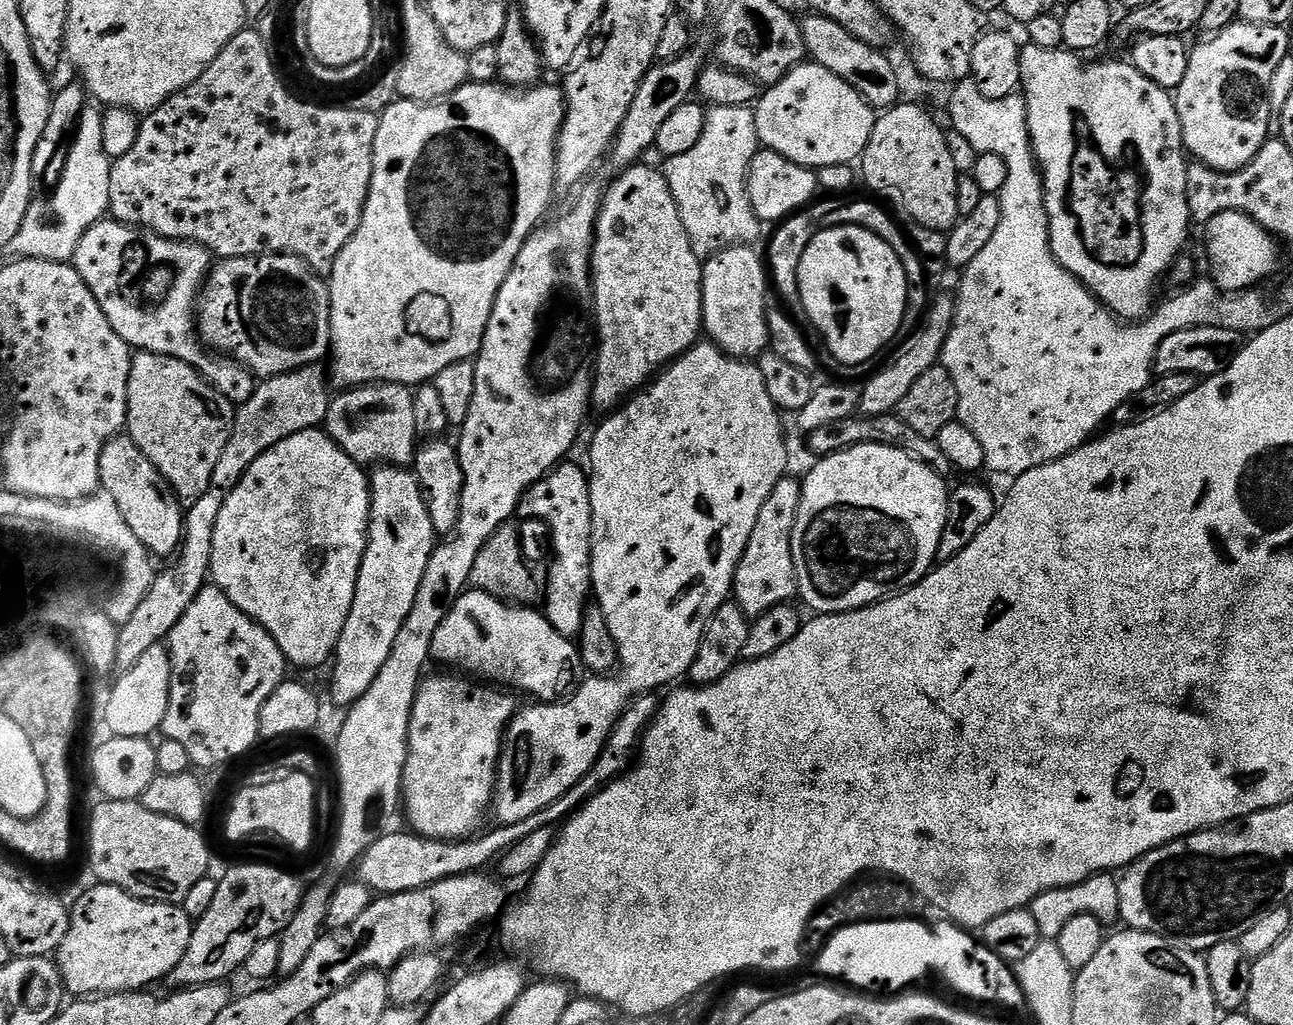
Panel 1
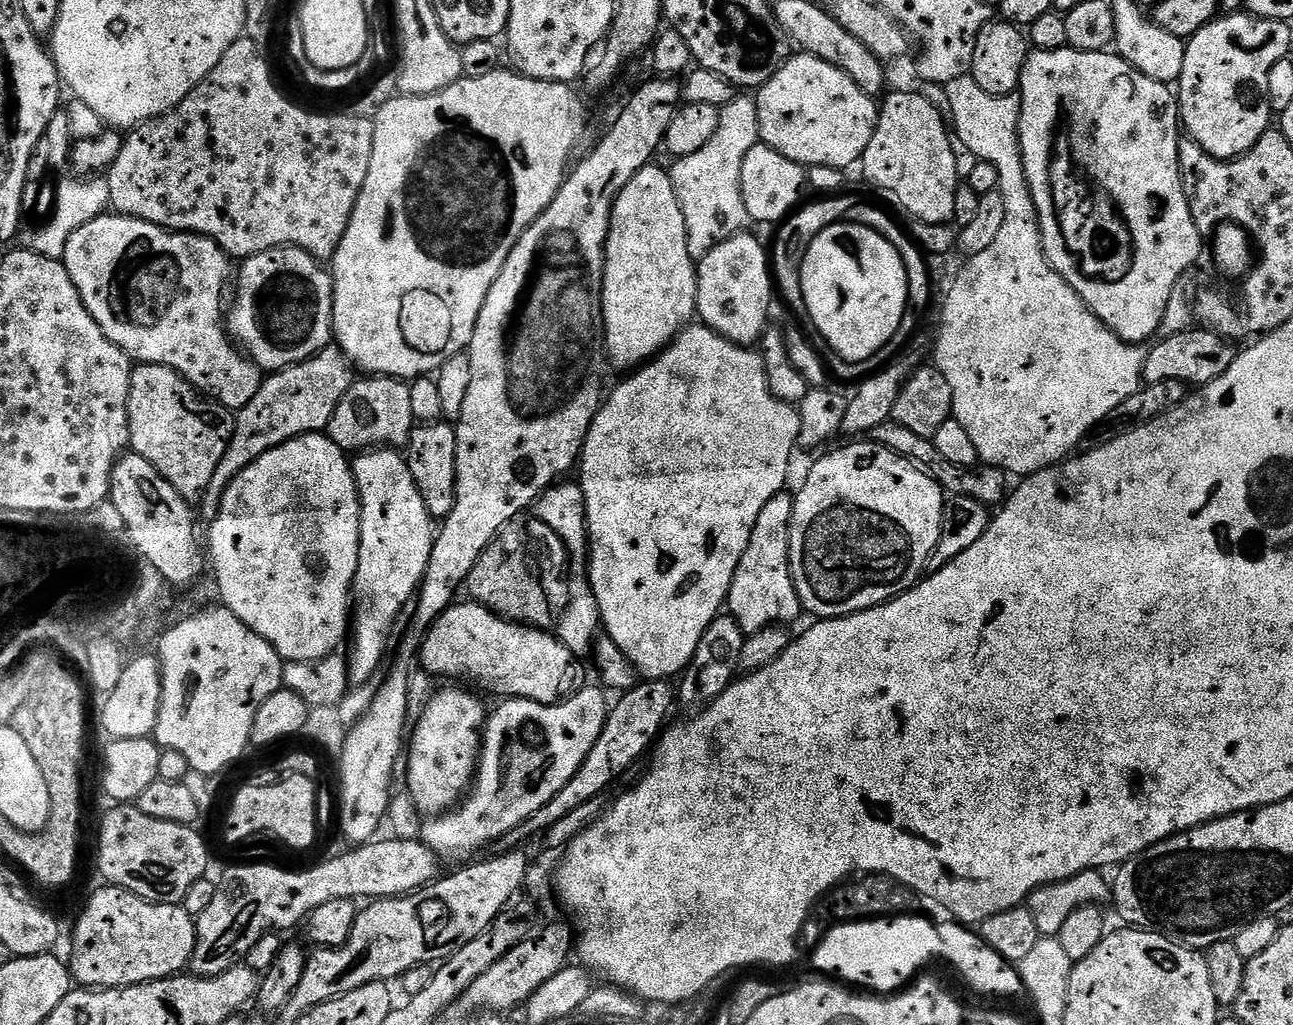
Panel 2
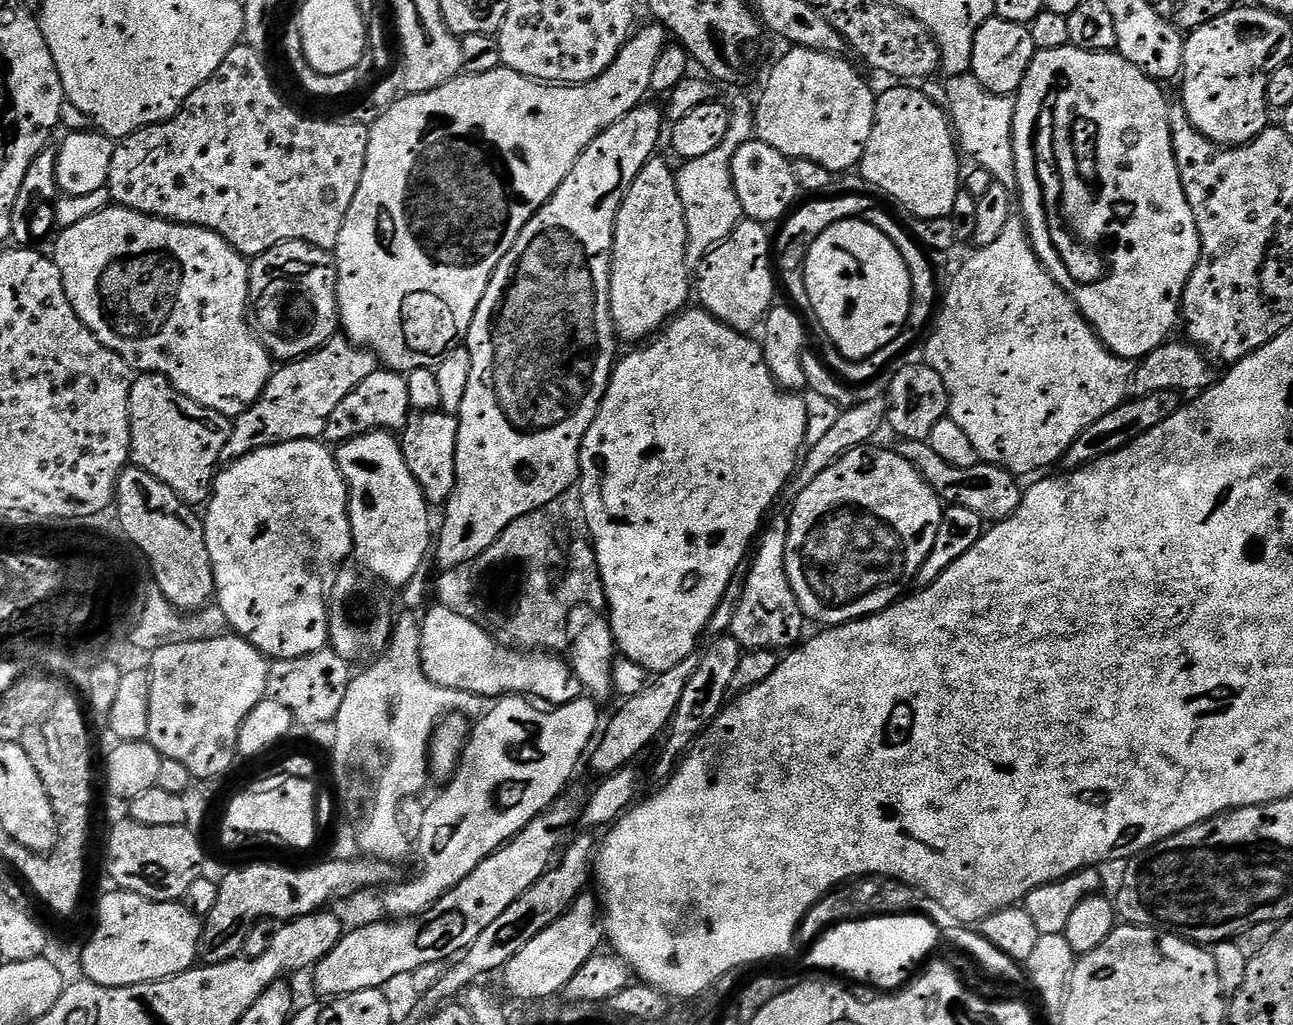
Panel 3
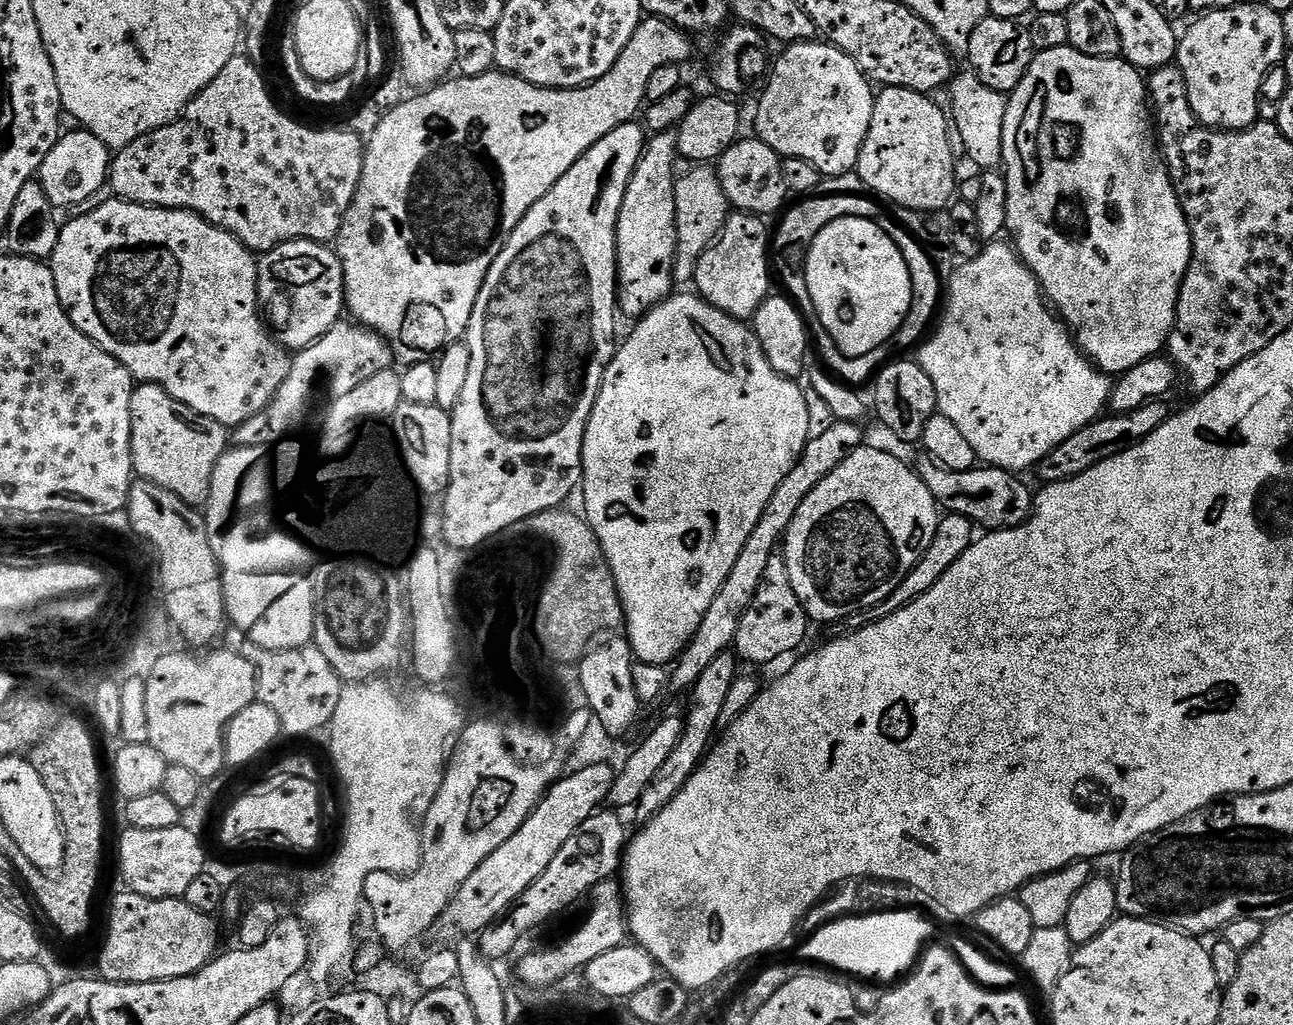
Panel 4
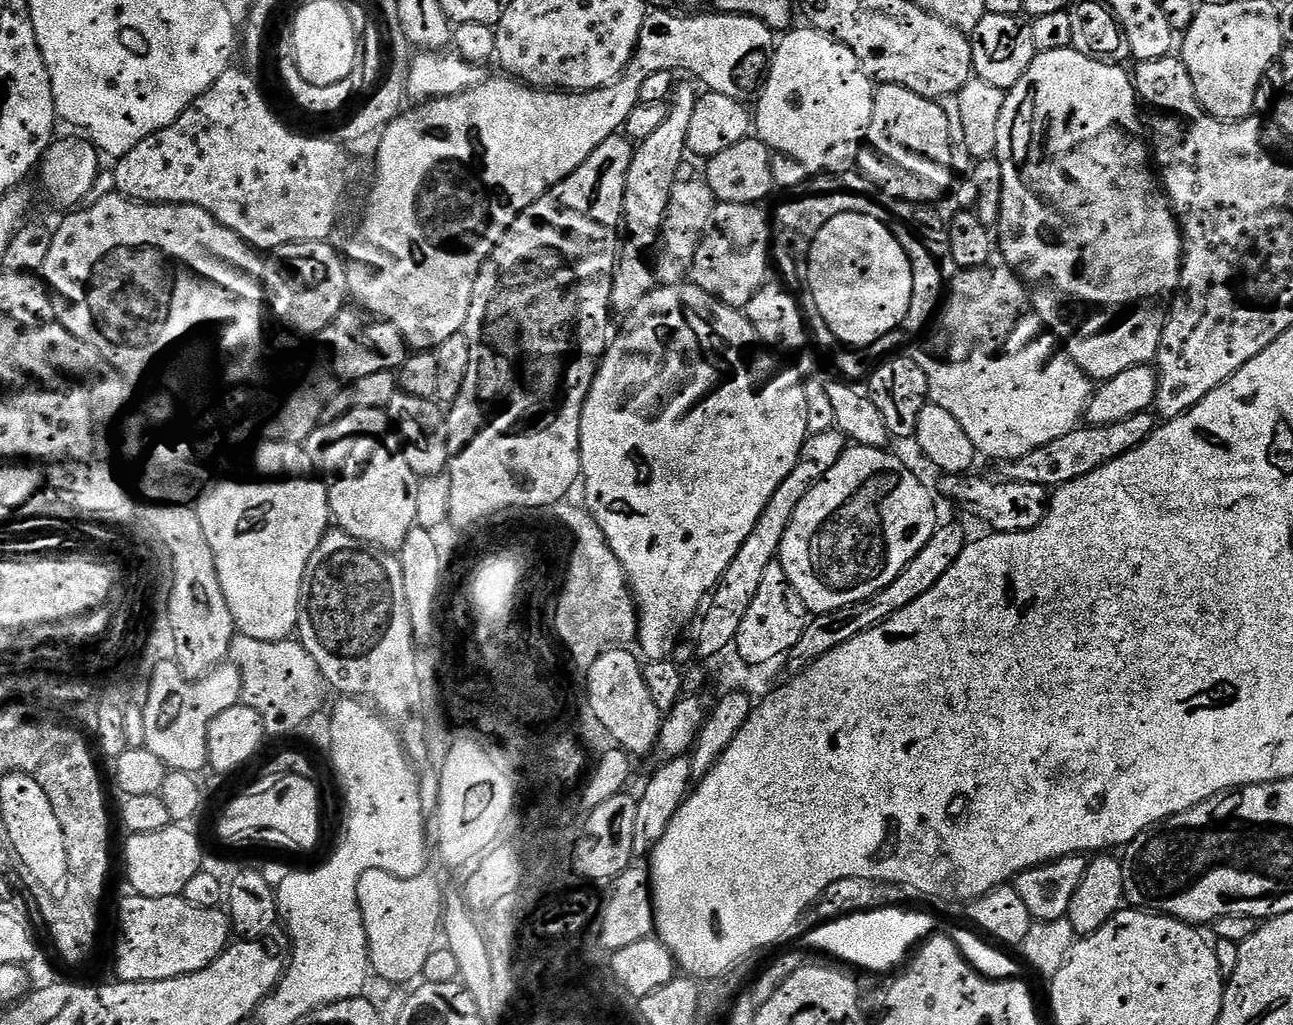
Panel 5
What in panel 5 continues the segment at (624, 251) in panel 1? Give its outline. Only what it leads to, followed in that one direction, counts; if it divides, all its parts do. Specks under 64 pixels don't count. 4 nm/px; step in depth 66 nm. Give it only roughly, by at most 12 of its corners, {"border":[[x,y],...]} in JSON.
{"border":[[675,89],[668,117],[635,149],[623,223],[659,233],[698,99]]}

